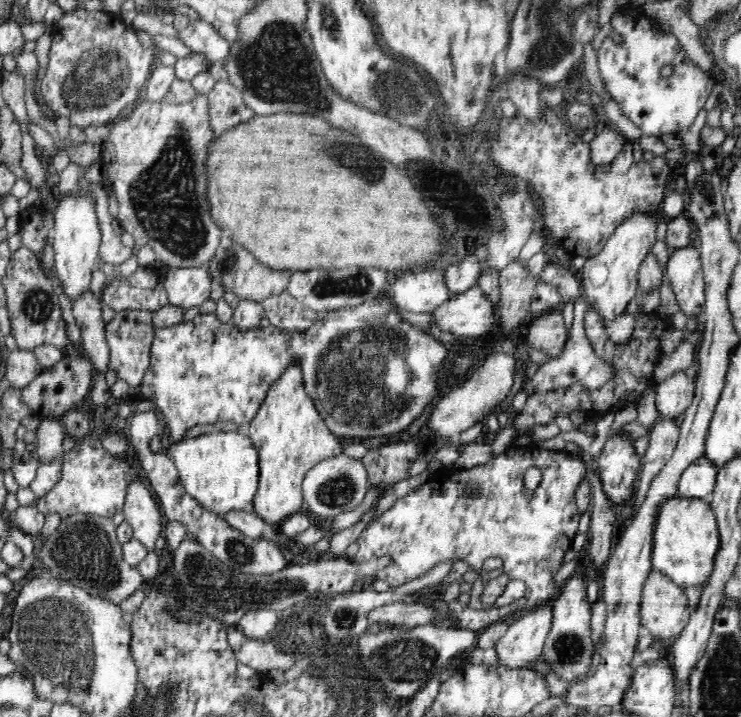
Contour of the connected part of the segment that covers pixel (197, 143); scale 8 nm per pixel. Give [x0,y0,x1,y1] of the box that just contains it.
[100,94,222,268]

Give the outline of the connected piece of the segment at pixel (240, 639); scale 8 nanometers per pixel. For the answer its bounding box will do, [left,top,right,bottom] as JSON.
[229,628,296,675]

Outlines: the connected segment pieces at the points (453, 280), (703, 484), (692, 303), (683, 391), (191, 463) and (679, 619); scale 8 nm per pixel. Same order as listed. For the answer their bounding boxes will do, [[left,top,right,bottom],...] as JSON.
[[445,254,481,296],[677,456,718,499],[664,246,705,319],[655,371,694,421],[165,431,259,515],[640,568,692,640]]

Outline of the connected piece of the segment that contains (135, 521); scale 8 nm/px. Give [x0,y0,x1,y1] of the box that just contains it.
[124,479,162,552]

